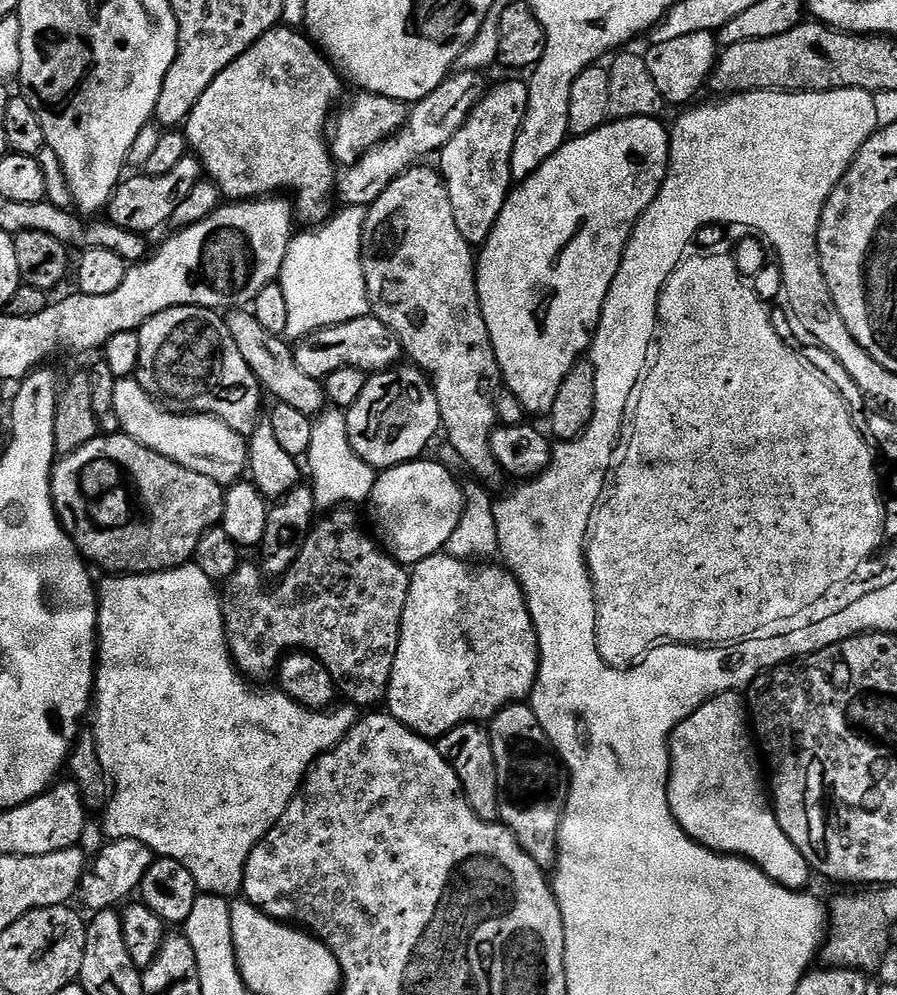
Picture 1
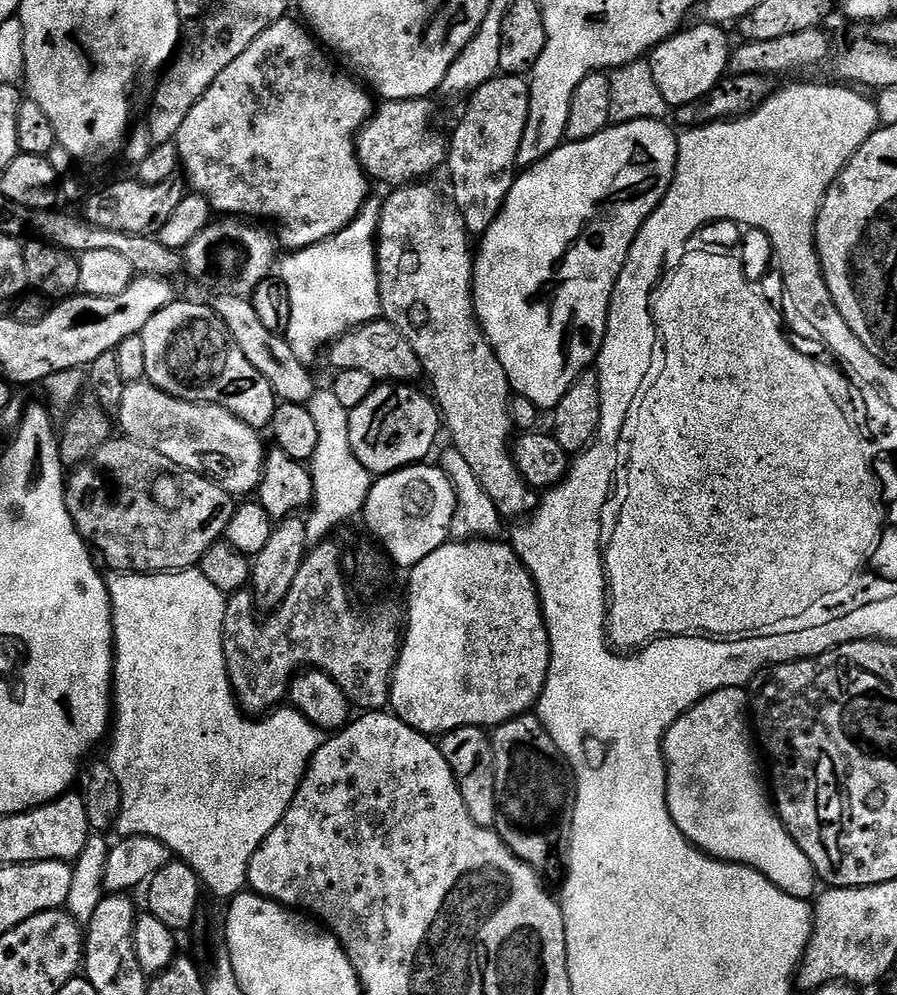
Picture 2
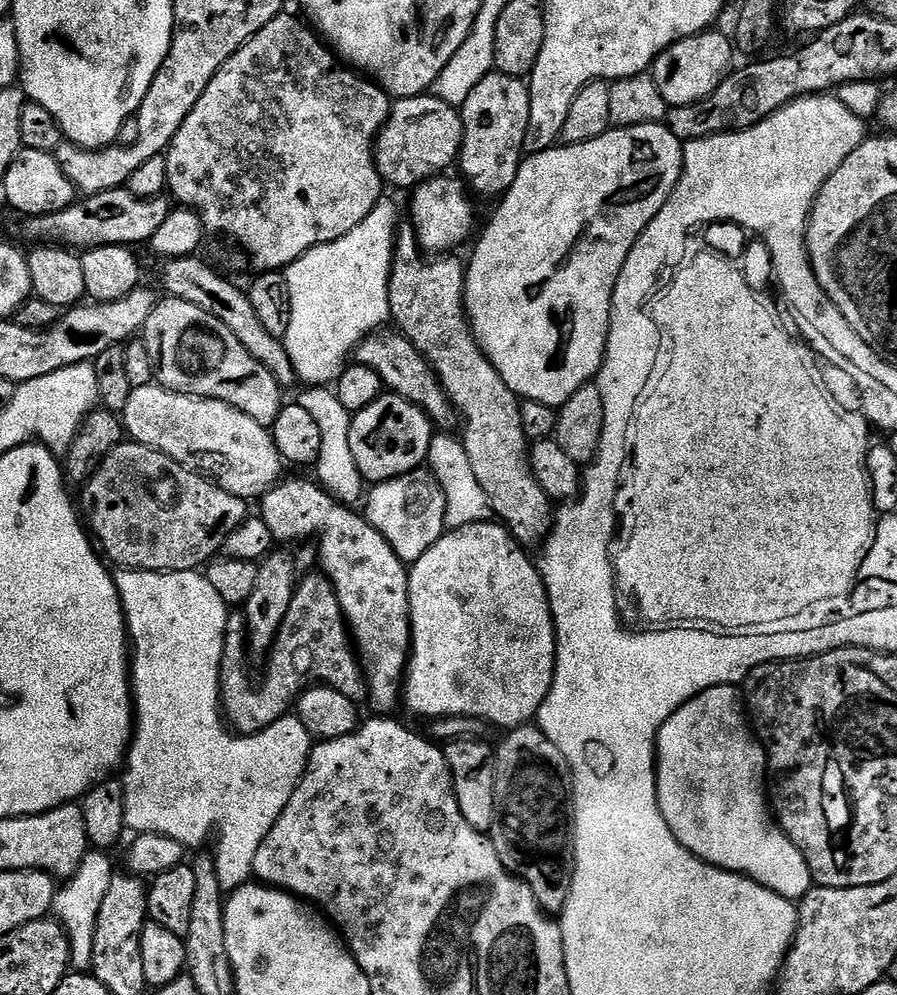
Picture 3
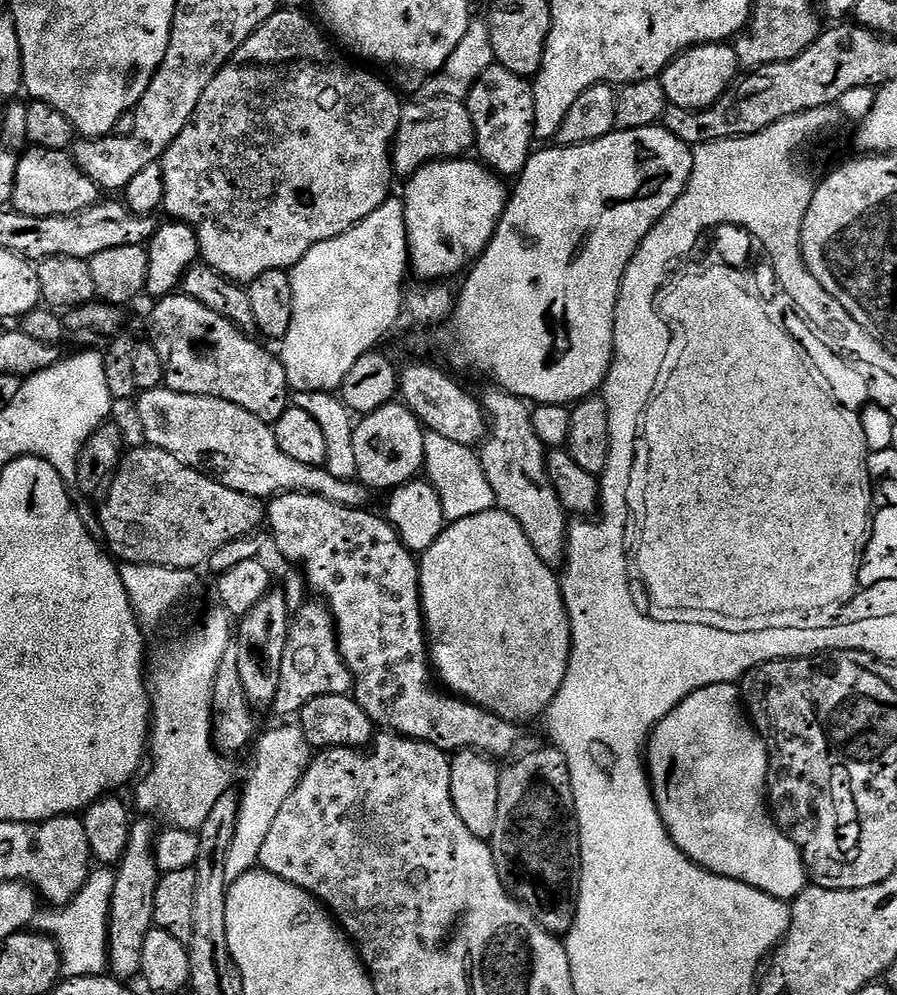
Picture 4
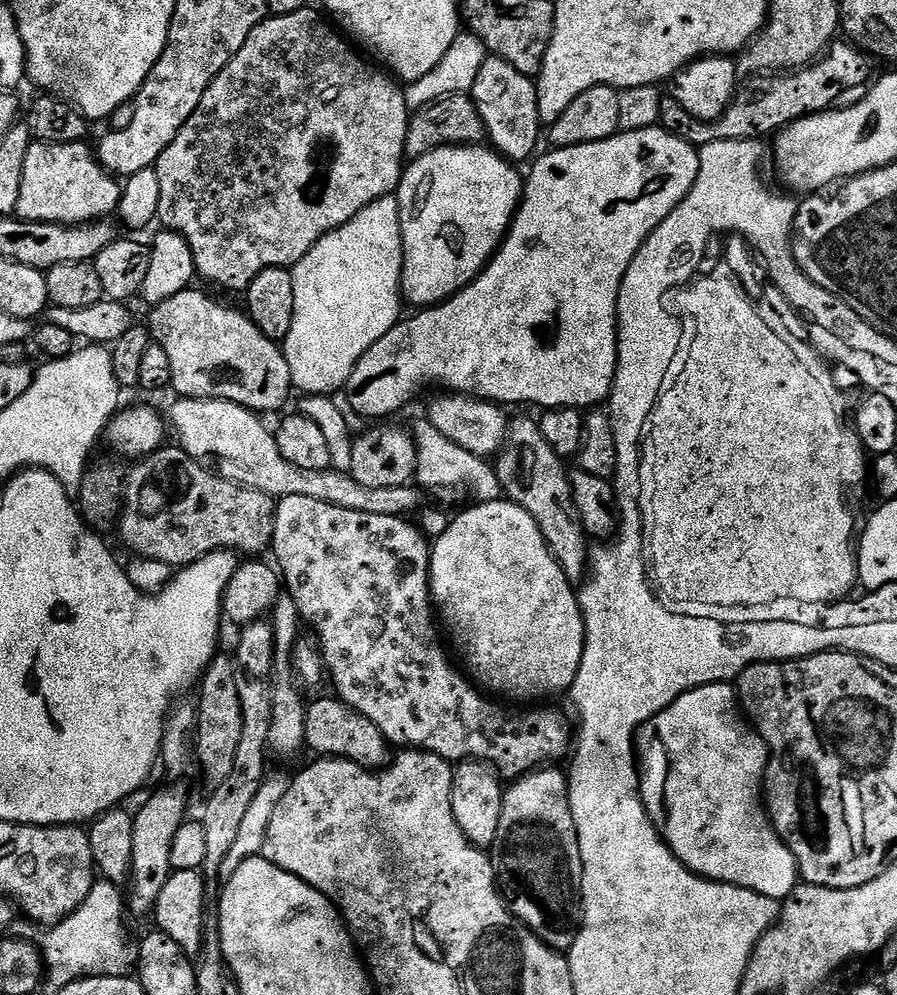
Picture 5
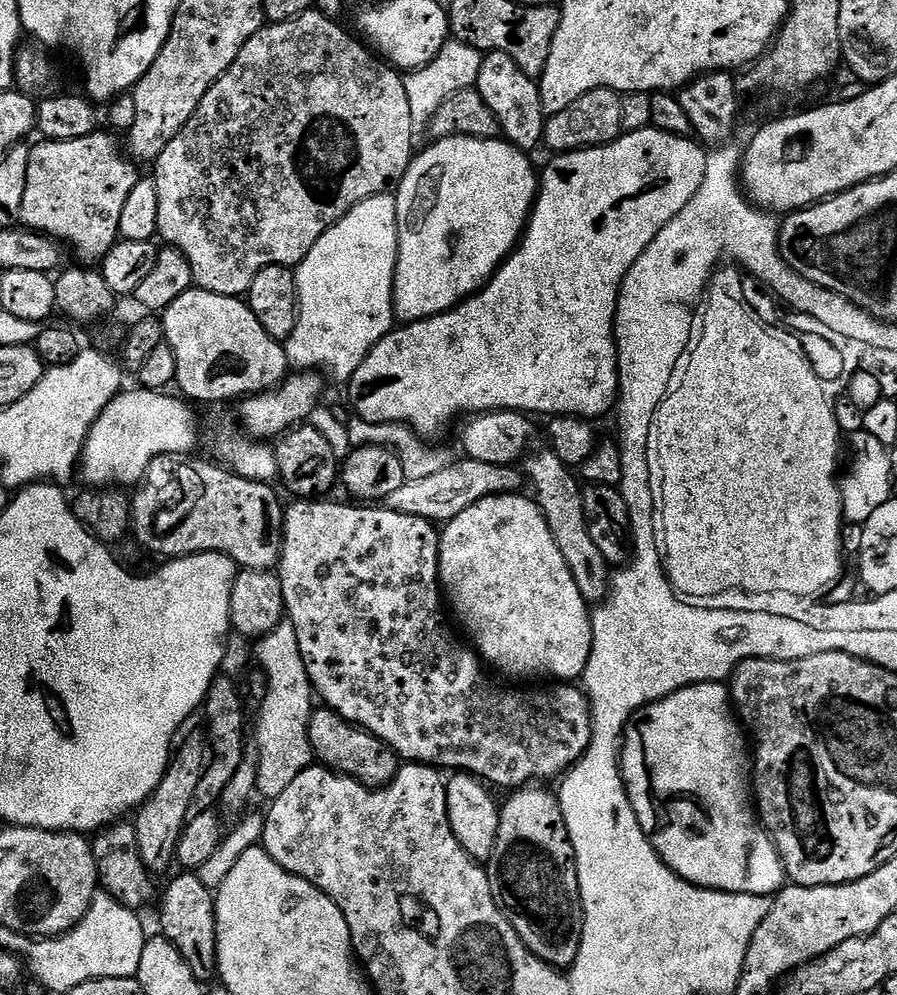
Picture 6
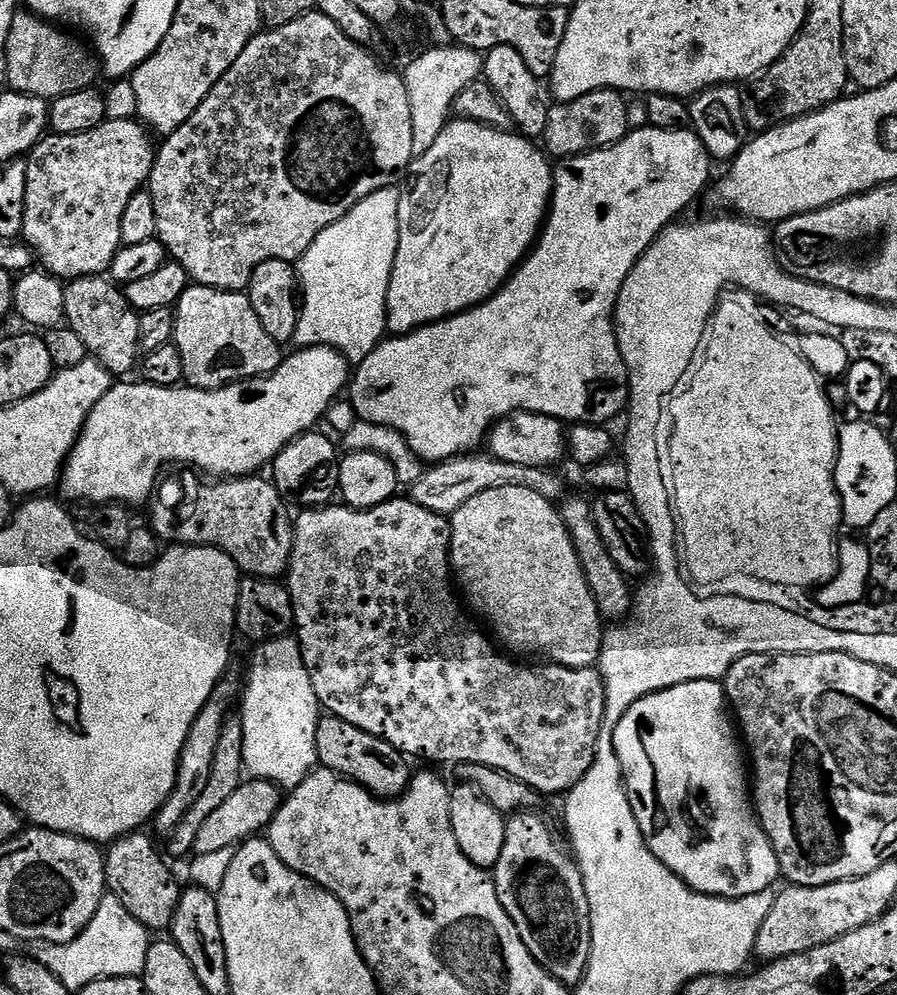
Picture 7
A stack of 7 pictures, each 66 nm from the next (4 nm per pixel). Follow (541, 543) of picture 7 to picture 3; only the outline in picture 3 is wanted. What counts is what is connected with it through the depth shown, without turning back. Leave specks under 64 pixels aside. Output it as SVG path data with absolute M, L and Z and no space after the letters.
M485 522L474 526L462 526L445 531L422 558L411 561L408 573L408 593L410 594L410 622L412 623L412 650L408 657L406 683L402 688L402 704L416 716L429 716L435 722L441 718L463 718L488 724L496 728L511 730L537 719L542 702L546 702L546 694L550 694L550 686L554 682L556 669L556 627L548 591L540 576L539 567L527 556L525 549L512 537L511 532L499 522Z

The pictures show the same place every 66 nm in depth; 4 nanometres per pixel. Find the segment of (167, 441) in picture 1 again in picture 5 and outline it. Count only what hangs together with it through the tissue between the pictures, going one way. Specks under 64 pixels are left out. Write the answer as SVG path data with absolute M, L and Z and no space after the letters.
M177 399L168 413L168 422L178 438L177 443L189 459L201 463L217 475L245 488L256 489L273 498L308 497L342 509L387 517L407 517L422 498L413 485L374 489L363 486L351 473L336 469L326 471L302 470L282 458L273 431L264 426L257 413L228 400Z

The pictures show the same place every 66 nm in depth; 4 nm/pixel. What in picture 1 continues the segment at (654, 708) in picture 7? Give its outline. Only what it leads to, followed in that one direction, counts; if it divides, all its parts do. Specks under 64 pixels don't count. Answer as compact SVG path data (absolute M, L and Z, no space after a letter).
M723 692L721 696L715 696L710 702L698 706L698 710L690 714L690 718L686 718L672 731L668 753L672 755L668 775L670 810L691 840L711 852L748 860L761 868L773 882L792 892L809 887L808 879L814 876L813 869L808 867L806 858L802 858L798 846L794 846L794 842L786 838L778 822L776 809L772 806L770 792L766 787L766 776L762 771L762 760L758 755L758 744L754 739L748 706L740 692Z

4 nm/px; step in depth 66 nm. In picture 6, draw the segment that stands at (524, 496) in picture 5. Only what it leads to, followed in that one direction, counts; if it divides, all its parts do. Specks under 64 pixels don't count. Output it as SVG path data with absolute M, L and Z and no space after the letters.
M548 450L538 453L537 456L531 456L523 461L522 471L531 483L532 480L536 483L534 499L544 511L546 522L570 566L570 574L574 574L574 582L578 582L578 590L582 590L584 600L603 601L610 591L610 565L604 559L602 550L594 546L594 538L590 538L588 533L581 481L579 479L576 481L572 477L573 469L564 464L562 458L556 456L555 451Z

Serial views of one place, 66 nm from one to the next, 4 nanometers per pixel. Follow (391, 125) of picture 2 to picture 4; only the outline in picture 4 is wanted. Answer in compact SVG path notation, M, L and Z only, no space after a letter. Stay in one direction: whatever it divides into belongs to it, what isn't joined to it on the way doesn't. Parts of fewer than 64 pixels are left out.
M457 98L421 99L403 108L397 117L392 143L393 173L401 178L412 176L422 165L436 160L459 159L475 149L476 131L467 105Z

